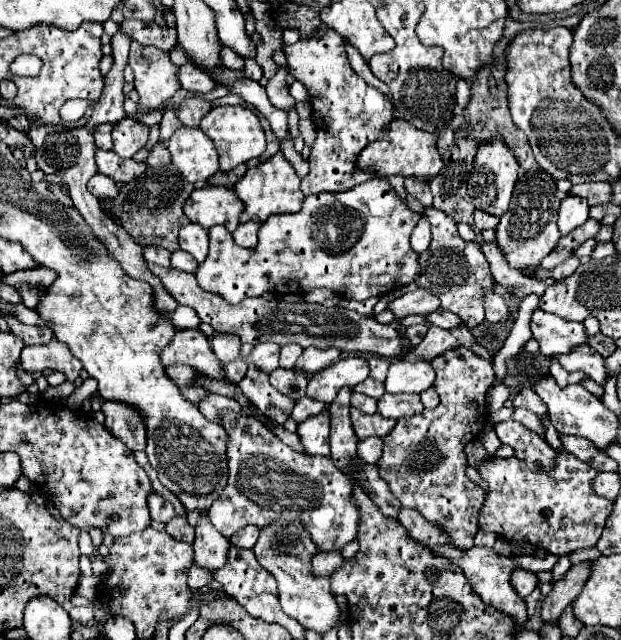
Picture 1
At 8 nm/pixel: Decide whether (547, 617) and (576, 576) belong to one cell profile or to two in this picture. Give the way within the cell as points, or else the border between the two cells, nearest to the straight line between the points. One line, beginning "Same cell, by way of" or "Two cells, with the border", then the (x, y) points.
Same cell, by way of (549, 617)

